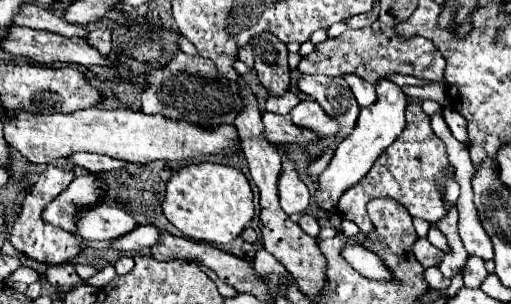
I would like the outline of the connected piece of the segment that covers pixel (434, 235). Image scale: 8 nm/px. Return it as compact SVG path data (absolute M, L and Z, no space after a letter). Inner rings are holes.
M433 223L433 225L431 225L427 239L429 239L429 241L433 241L433 245L437 245L439 249L449 251L449 247L447 247L447 239L445 239L445 237L443 237L443 233L437 229L437 223Z

